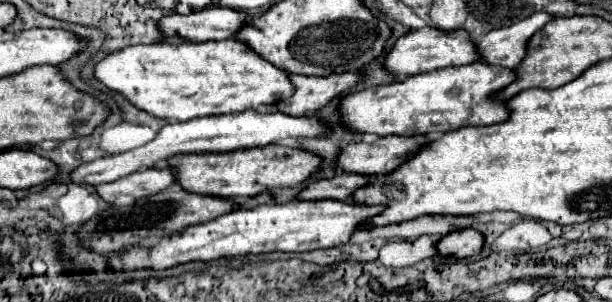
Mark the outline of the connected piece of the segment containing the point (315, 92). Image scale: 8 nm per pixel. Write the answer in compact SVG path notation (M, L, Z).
M348 72L348 74L332 74L326 78L314 76L290 76L296 92L290 100L278 104L280 112L288 116L304 116L324 108L332 98L348 94L356 84L364 80L362 72Z

